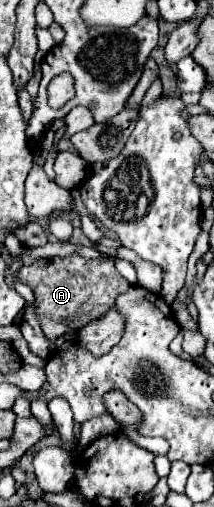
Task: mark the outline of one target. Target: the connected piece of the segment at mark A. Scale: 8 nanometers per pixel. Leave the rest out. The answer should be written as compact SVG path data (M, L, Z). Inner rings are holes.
M72 254L66 258L46 258L34 262L32 266L22 266L18 270L18 280L34 290L38 318L45 337L52 344L60 336L64 336L68 328L64 324L64 318L70 318L70 326L78 330L86 322L100 318L102 312L112 308L116 298L130 288L130 282L116 272L112 260L88 260L80 254Z

